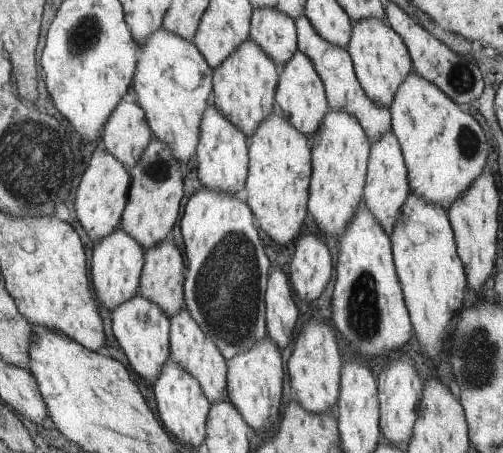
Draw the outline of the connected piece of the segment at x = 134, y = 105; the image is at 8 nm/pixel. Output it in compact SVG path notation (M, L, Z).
M123 98L104 123L99 145L130 169L139 161L152 139L139 103Z

